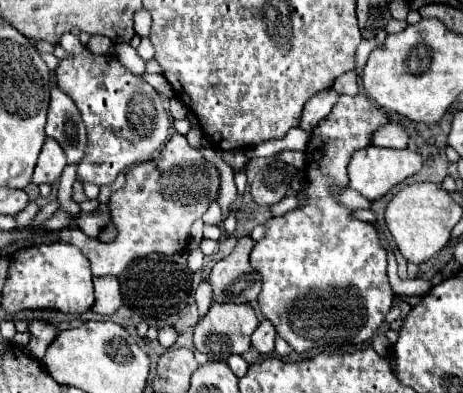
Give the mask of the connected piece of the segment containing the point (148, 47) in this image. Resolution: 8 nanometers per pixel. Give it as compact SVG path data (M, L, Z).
M144 37L141 39L140 45L137 48L137 52L145 62L154 58L155 50L149 38Z

